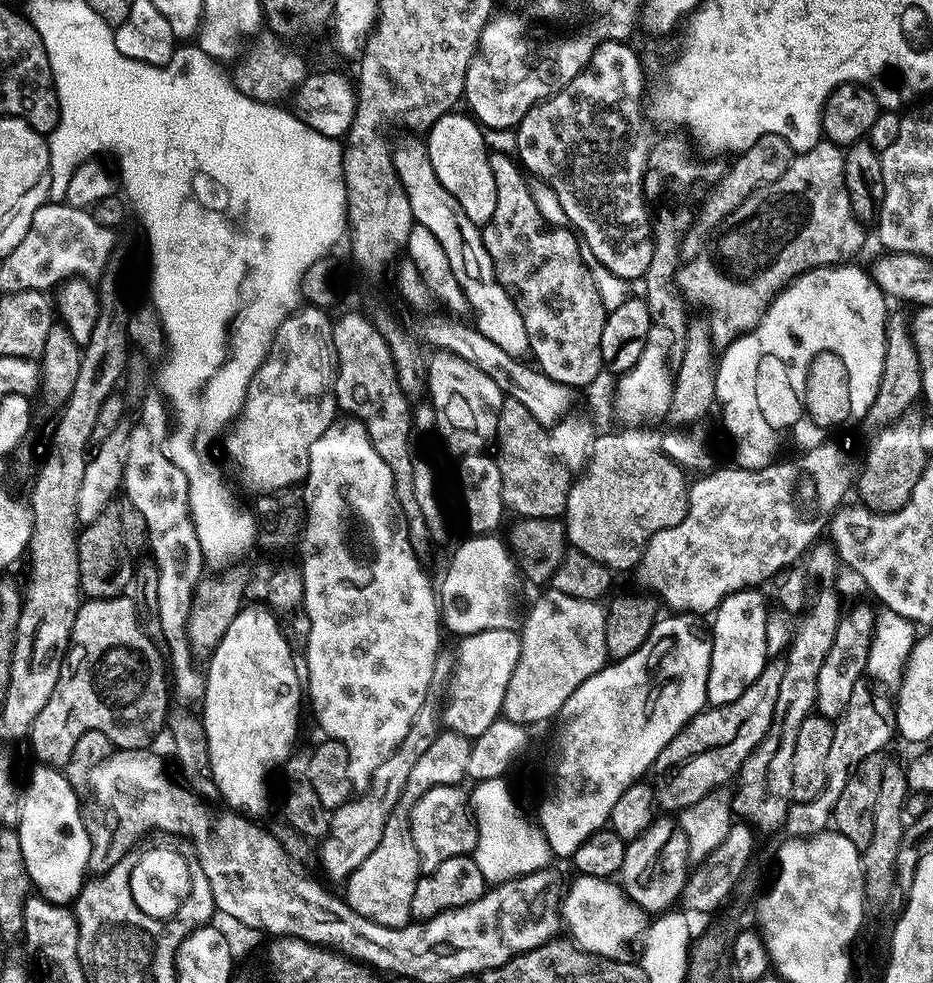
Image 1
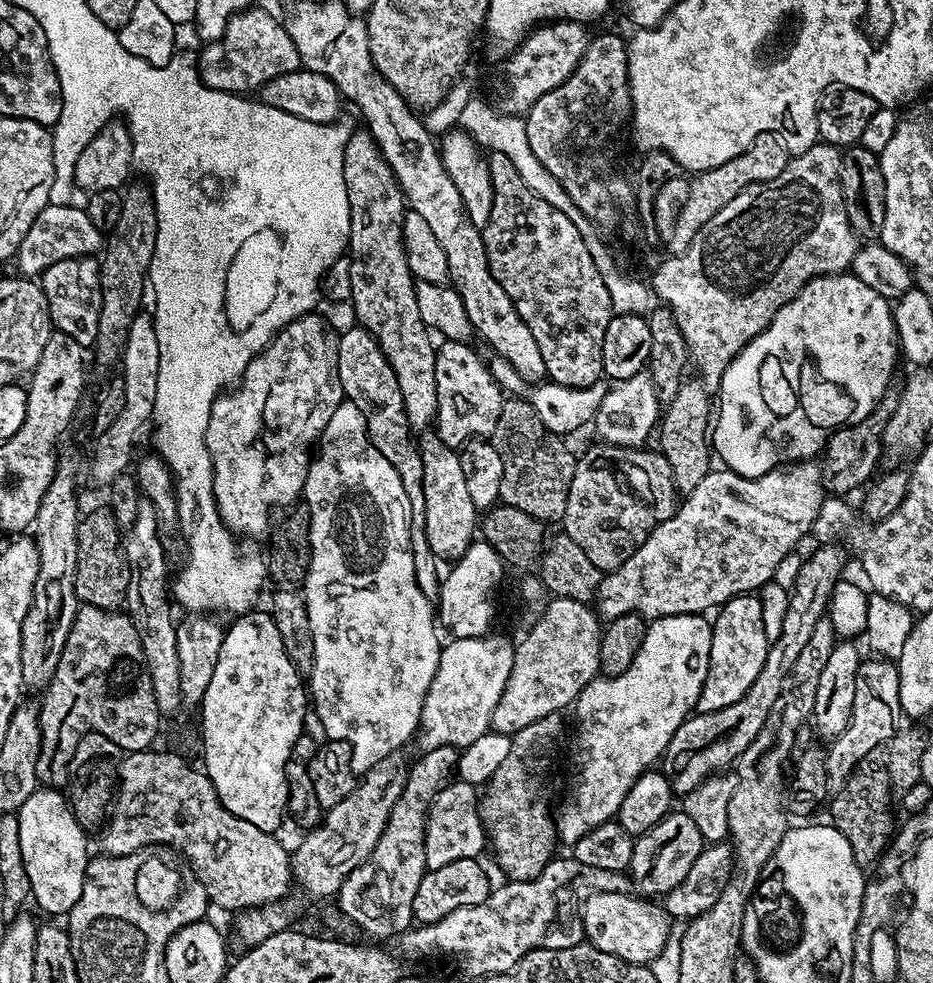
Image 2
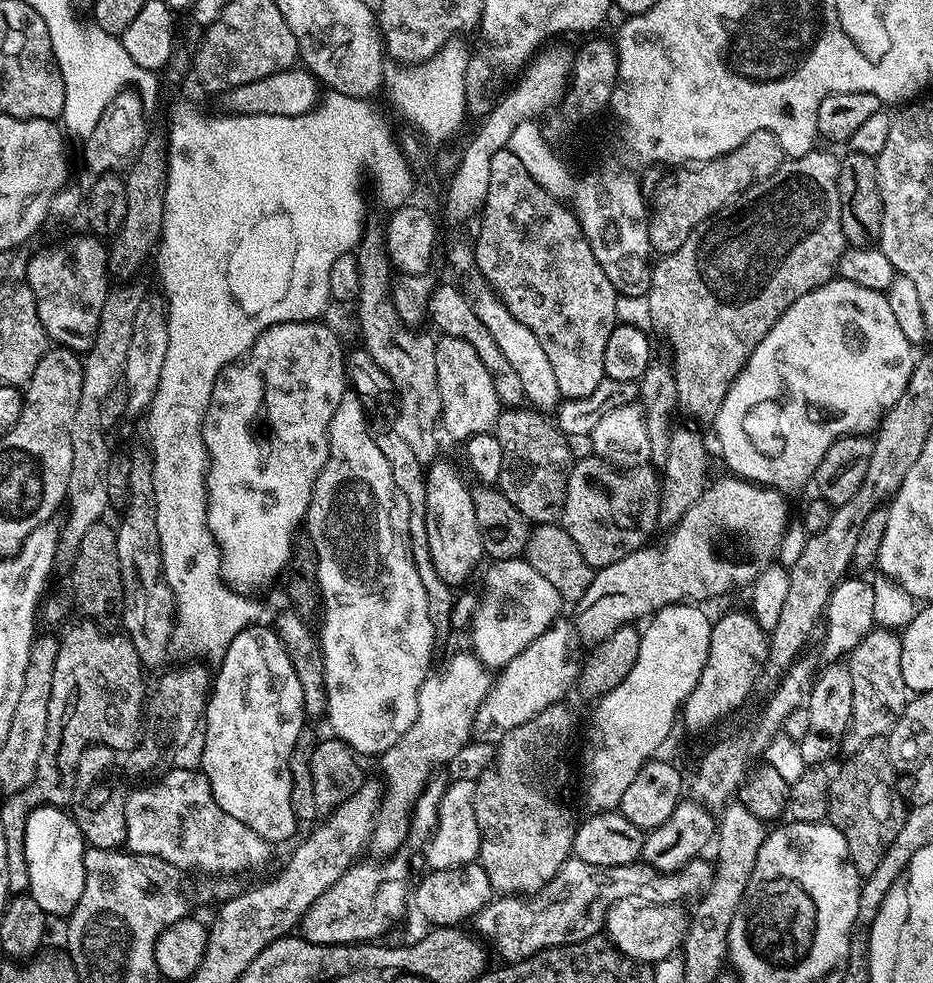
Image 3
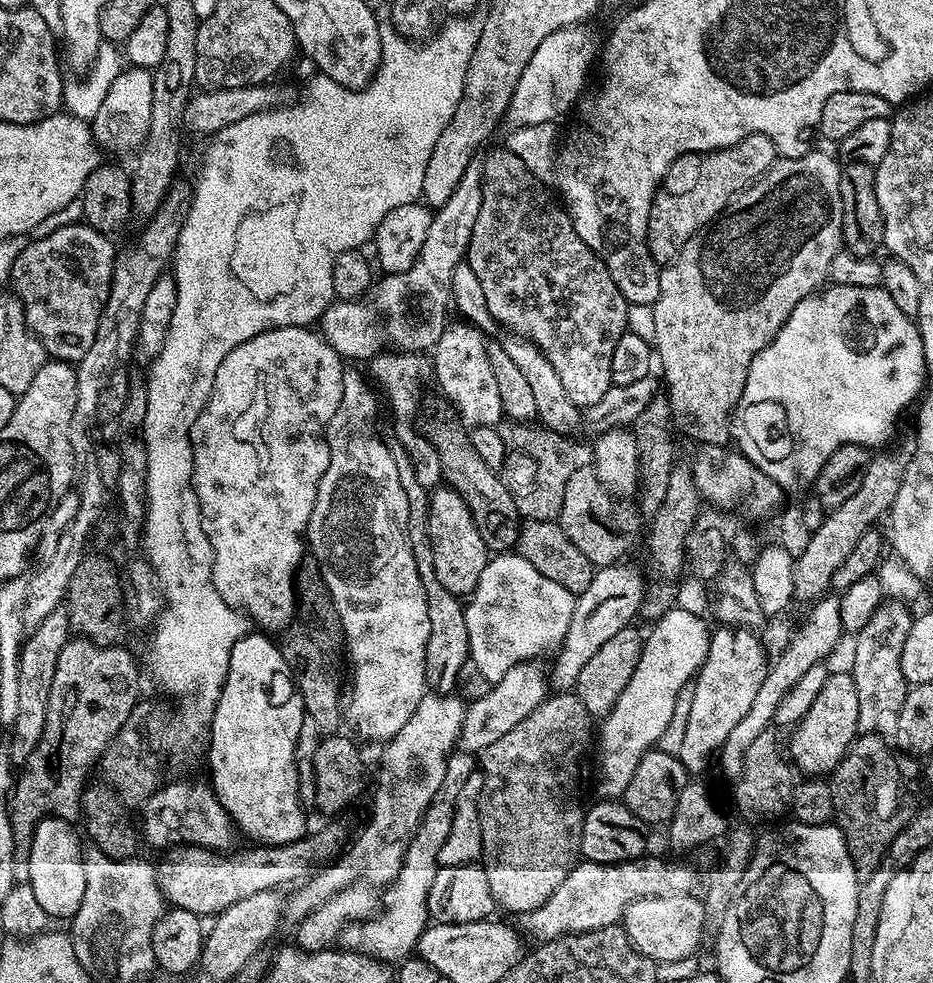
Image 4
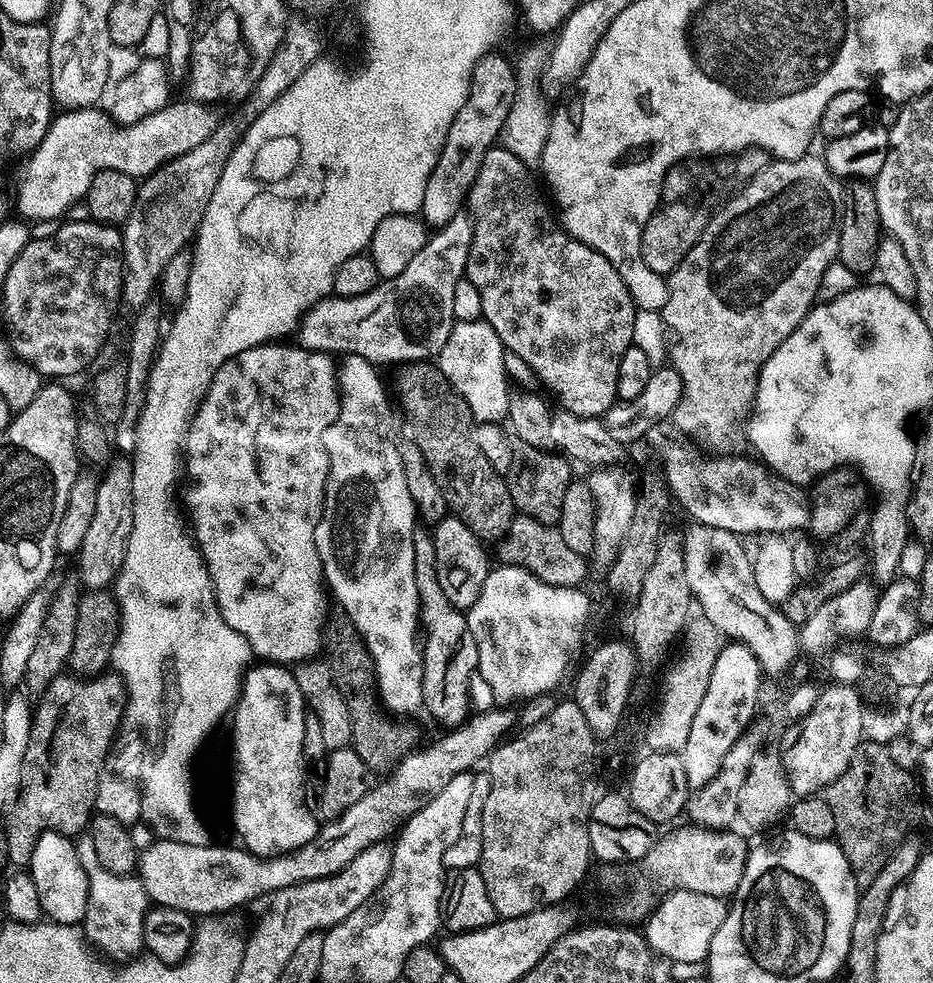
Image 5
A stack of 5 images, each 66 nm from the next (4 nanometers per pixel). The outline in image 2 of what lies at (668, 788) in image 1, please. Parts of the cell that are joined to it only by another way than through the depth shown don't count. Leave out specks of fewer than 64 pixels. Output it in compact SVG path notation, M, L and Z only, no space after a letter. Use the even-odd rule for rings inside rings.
M824 542L816 546L820 548L814 549L812 553L807 553L803 557L797 580L788 593L788 609L782 625L782 634L778 634L778 638L769 643L766 662L762 662L762 670L758 670L758 678L754 678L750 690L746 690L746 694L738 698L734 706L722 706L722 710L713 712L696 712L684 720L682 726L678 726L678 730L674 730L662 757L662 771L664 777L672 784L673 793L677 797L687 796L688 792L697 788L707 776L713 775L717 770L727 769L724 768L727 764L728 767L735 765L740 755L746 750L746 746L750 746L750 742L758 738L762 726L766 726L766 718L770 718L770 710L774 710L774 702L778 702L778 694L782 690L782 682L786 682L786 674L790 674L790 669L794 667L798 654L806 647L814 626L818 626L818 622L825 619L828 604L831 602L831 592L835 584L845 575L844 552L839 548L840 546L836 542Z

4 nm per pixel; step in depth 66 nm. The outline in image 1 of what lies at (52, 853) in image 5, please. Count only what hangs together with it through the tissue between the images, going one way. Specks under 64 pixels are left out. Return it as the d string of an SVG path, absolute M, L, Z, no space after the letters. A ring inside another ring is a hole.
M36 766L32 781L23 785L20 797L22 818L18 833L32 887L45 900L61 906L75 901L90 872L91 844L83 824L82 800L76 797L71 783L73 781L59 767Z

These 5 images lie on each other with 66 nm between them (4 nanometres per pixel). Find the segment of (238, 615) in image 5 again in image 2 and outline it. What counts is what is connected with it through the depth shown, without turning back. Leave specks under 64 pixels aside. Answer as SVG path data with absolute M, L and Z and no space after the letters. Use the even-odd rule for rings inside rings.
M317 314L300 316L296 320L284 325L284 329L276 333L264 349L252 359L250 366L240 375L238 383L231 390L225 391L217 396L214 406L210 410L210 422L206 426L206 446L210 450L212 459L212 469L214 470L214 498L216 499L216 509L220 515L220 521L229 528L233 534L245 532L248 536L260 536L264 531L267 533L268 515L272 508L284 508L295 505L301 499L306 482L308 468L314 459L314 449L317 447L320 435L326 430L326 422L330 422L330 417L334 415L334 410L345 399L342 390L342 382L338 378L338 342L340 341L337 329L332 329L322 317Z

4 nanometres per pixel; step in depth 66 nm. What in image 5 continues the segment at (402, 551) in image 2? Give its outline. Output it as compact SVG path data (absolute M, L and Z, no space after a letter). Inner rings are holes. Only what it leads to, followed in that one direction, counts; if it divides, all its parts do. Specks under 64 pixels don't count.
M345 355L344 361L338 364L338 383L340 386L340 409L334 418L334 422L324 431L324 445L328 455L328 477L324 487L324 512L320 515L320 521L316 527L316 545L320 561L324 567L324 579L327 587L336 595L335 603L349 616L357 634L361 637L372 659L372 667L375 671L375 687L378 689L378 700L381 705L385 704L392 712L397 712L400 718L408 718L411 712L420 710L424 699L422 698L422 655L421 645L418 643L418 617L420 614L420 599L418 588L414 578L414 534L418 527L418 513L416 504L410 498L410 486L406 486L406 474L402 474L402 458L398 458L394 432L388 429L388 423L392 420L392 408L388 405L388 396L384 393L384 384L380 381L377 365L372 364L366 358Z

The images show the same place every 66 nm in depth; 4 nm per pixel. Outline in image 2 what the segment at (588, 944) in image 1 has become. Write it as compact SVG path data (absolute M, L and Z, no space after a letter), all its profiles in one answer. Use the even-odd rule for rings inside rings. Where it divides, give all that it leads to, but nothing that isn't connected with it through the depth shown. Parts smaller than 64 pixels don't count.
M592 892L589 897L589 900L582 904L584 935L587 943L606 954L614 954L631 964L651 965L652 960L658 958L658 954L662 952L662 946L666 946L669 936L673 935L673 921L668 911L655 899L641 898L628 892Z

